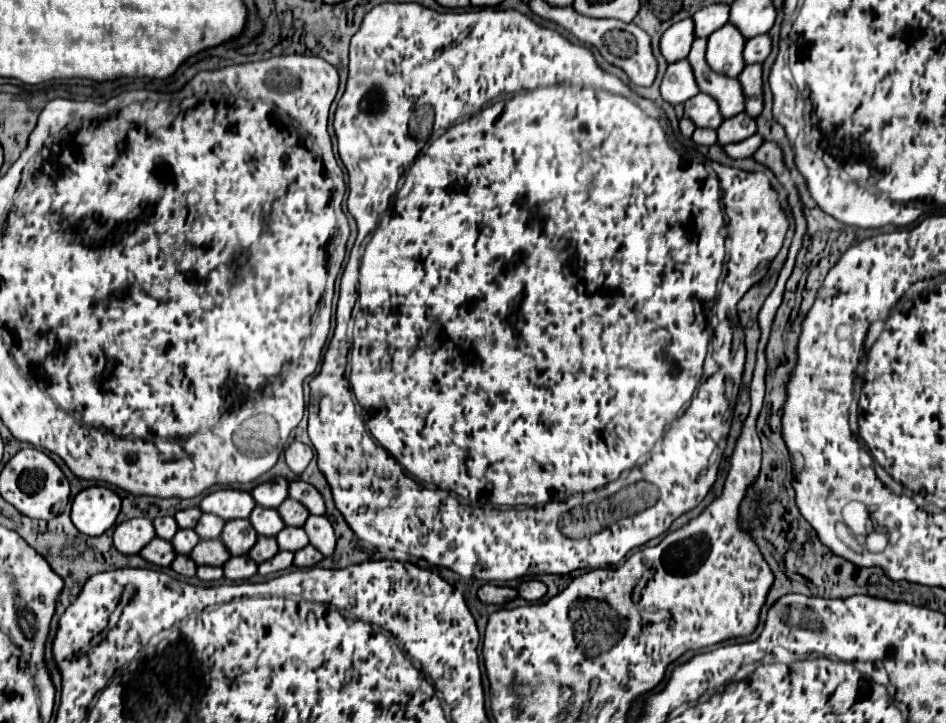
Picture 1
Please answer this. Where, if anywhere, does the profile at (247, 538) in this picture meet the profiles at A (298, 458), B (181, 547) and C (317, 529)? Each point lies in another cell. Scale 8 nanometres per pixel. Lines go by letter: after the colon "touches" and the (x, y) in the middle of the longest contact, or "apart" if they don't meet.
A: apart
B: apart
C: apart

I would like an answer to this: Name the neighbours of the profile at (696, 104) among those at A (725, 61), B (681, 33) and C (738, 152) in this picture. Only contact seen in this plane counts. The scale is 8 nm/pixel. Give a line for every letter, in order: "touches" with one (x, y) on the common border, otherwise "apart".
A: apart
B: apart
C: apart

